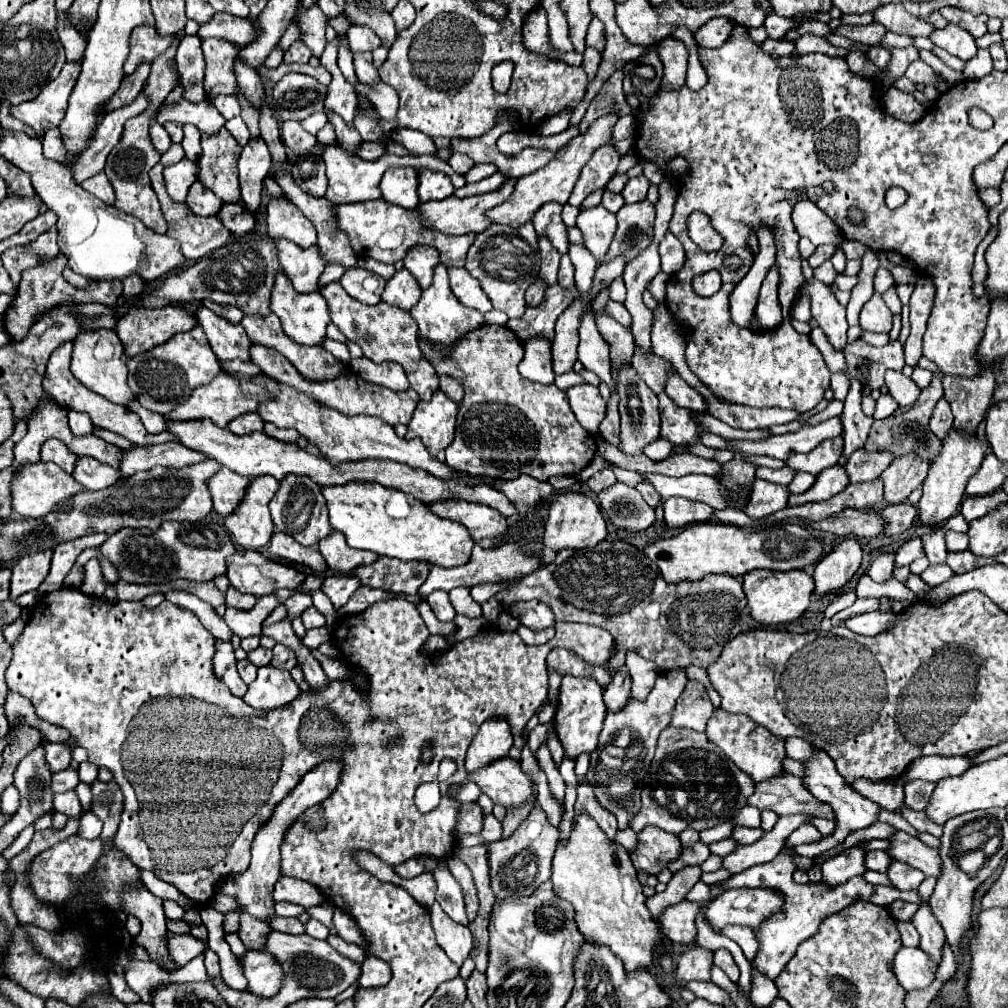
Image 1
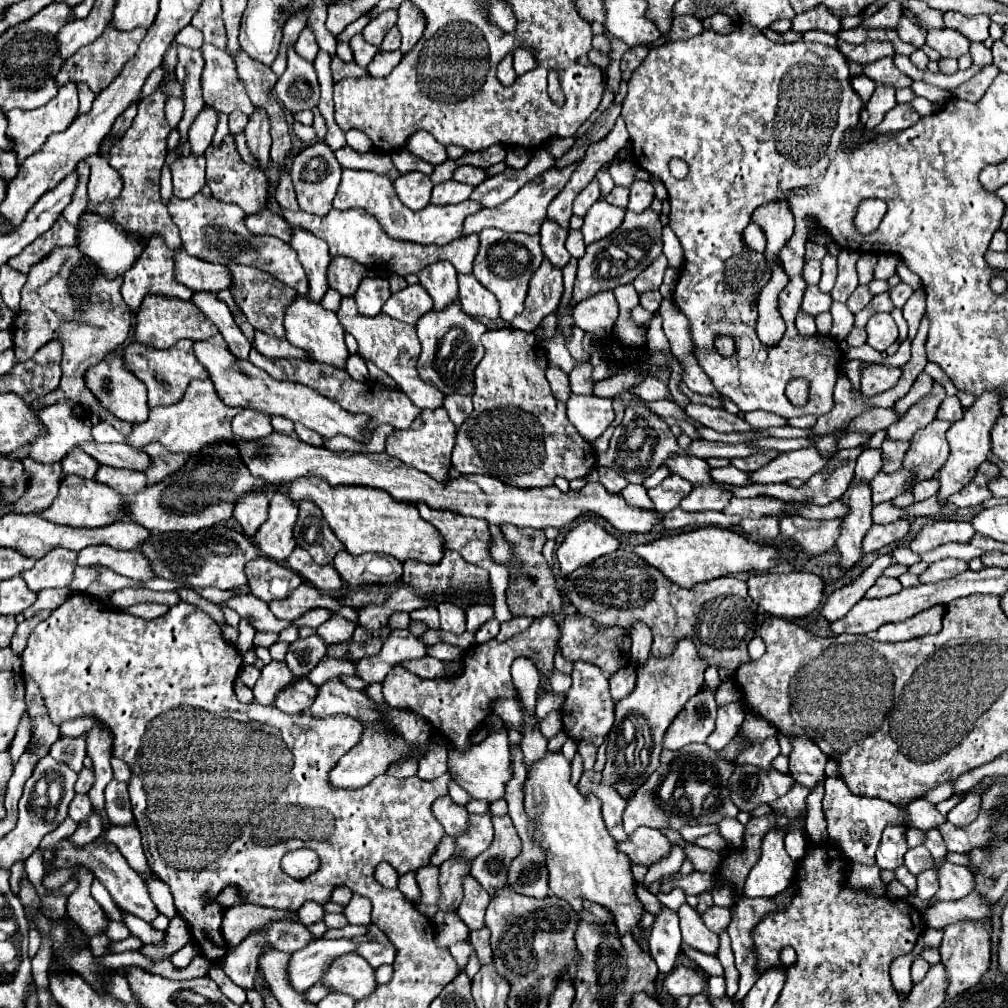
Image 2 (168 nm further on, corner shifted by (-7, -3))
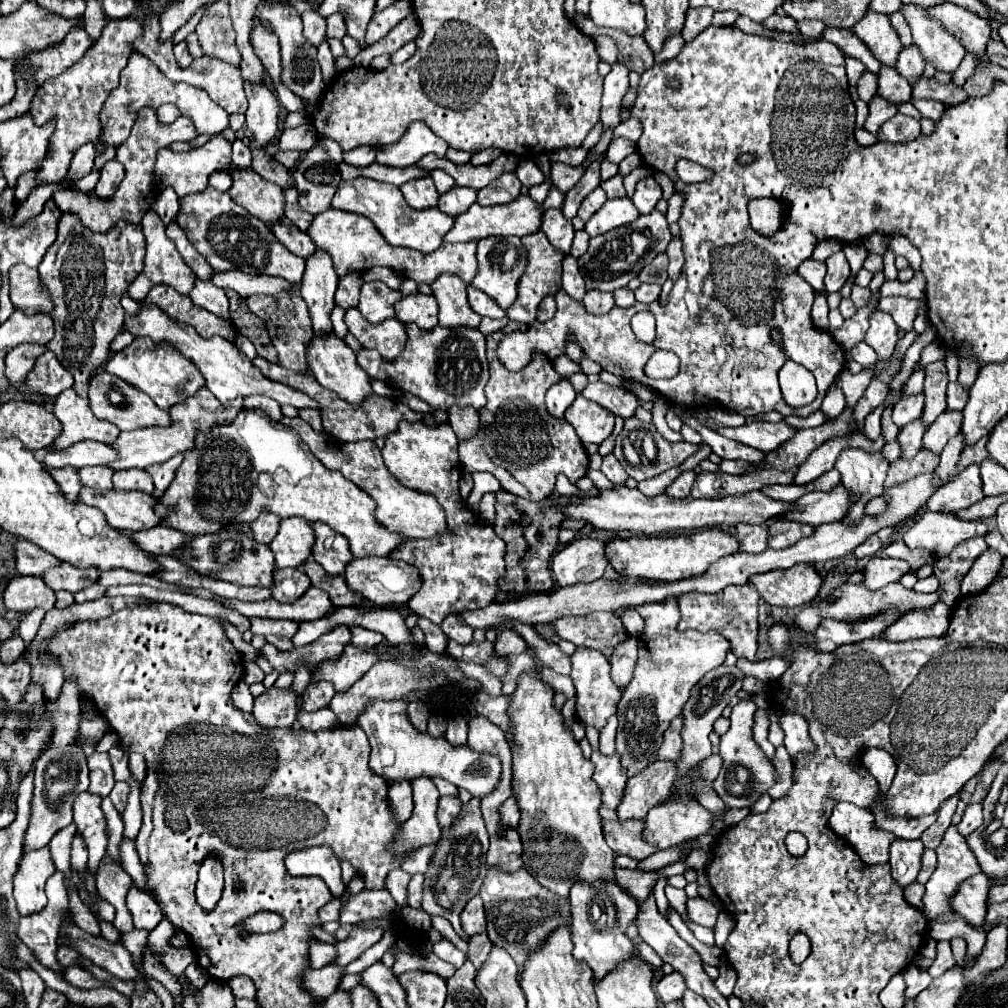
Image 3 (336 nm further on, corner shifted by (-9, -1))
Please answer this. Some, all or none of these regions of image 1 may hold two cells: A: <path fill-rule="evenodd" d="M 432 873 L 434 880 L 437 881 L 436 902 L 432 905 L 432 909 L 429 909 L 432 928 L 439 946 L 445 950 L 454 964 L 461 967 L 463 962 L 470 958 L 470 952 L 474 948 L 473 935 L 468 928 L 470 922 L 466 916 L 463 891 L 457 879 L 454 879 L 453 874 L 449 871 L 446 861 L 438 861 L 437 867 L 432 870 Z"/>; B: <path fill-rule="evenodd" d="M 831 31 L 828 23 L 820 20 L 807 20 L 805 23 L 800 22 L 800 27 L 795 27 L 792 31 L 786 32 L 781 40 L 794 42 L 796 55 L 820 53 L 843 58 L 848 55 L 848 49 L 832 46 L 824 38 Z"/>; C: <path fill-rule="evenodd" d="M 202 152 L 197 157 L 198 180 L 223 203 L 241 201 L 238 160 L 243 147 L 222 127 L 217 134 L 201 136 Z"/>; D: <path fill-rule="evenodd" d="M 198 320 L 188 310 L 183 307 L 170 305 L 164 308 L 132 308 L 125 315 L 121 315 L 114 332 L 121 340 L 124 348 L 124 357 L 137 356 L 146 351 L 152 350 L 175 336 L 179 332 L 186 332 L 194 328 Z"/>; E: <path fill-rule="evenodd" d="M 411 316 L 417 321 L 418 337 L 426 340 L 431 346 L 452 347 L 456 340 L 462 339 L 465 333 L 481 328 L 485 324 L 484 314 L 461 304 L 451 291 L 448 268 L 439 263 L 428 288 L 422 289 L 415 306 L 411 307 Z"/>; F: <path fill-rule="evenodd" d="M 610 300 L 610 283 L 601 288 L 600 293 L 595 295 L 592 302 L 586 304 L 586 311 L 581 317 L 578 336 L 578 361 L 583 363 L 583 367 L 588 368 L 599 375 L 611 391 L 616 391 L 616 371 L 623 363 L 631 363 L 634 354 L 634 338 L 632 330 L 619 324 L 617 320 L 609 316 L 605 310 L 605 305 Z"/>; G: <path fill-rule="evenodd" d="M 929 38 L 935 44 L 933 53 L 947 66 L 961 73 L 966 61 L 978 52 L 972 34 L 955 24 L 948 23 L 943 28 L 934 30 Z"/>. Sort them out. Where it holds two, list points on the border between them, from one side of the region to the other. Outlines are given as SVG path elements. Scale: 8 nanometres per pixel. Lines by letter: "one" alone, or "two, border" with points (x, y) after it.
A: two, border (436, 902), (455, 921), (467, 926)
B: two, border (823, 37), (816, 34), (805, 34), (794, 43)
C: one
D: one
E: one
F: two, border (589, 303), (598, 332), (609, 345), (610, 374), (614, 381)
G: two, border (935, 47), (941, 47), (948, 53), (965, 61)

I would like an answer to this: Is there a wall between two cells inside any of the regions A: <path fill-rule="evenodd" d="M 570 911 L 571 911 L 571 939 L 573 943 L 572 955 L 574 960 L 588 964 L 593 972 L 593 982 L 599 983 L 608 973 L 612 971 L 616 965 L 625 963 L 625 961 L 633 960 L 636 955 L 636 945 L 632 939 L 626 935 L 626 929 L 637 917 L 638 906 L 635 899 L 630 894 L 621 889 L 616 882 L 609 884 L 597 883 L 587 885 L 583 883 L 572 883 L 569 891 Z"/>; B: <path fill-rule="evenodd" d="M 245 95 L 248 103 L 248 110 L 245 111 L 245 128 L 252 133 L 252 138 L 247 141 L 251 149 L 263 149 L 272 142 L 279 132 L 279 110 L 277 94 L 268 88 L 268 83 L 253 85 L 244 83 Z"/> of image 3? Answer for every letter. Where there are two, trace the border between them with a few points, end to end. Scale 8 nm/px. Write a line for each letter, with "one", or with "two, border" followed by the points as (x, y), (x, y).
A: one
B: one

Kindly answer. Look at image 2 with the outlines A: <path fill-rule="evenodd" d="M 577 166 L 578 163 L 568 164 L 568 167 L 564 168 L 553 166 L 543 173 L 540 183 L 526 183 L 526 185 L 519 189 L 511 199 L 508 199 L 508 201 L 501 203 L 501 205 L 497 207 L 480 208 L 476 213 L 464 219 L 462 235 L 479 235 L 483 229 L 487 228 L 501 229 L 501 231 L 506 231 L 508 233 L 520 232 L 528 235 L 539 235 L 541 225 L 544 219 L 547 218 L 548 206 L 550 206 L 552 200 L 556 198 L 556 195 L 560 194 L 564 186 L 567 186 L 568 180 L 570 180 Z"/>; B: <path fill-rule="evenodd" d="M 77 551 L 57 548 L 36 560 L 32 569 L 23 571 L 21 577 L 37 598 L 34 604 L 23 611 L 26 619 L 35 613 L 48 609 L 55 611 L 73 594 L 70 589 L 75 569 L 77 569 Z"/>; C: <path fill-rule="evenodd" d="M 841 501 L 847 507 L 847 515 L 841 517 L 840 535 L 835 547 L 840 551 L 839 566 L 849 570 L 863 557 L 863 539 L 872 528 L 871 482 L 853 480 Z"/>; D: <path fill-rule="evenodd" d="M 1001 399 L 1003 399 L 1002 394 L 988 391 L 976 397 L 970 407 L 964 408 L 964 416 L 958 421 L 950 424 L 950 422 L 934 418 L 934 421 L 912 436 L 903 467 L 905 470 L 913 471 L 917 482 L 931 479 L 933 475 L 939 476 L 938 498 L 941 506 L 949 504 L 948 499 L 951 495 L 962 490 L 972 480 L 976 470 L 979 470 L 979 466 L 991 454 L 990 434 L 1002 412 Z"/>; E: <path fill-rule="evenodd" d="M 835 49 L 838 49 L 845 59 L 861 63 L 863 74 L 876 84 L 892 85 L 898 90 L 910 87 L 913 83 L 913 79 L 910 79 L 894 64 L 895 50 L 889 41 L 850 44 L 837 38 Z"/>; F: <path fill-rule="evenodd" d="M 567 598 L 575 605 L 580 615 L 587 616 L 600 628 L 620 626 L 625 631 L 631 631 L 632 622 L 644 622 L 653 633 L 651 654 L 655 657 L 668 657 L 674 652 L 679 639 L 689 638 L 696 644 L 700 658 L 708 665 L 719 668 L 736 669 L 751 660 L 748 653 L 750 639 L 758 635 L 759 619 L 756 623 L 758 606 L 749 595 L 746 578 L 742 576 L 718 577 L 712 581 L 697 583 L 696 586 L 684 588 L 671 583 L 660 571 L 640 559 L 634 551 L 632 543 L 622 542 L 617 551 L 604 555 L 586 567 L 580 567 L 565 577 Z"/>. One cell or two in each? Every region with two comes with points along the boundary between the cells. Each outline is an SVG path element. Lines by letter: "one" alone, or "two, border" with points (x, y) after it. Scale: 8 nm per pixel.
A: one
B: two, border (68, 586), (46, 587), (37, 594)
C: one
D: two, border (951, 424), (945, 432), (949, 453), (938, 474)
E: two, border (892, 56), (882, 56), (863, 66)
F: one

